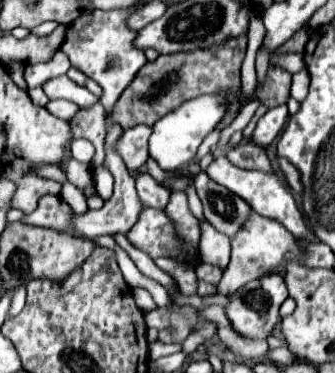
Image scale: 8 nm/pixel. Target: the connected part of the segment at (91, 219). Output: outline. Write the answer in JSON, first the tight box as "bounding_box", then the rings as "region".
{"bounding_box":[75,125,145,237],"region":[[[111,125],[109,133],[107,133],[107,139],[105,139],[105,165],[109,167],[111,175],[115,177],[115,191],[113,191],[113,197],[109,201],[105,201],[105,205],[97,211],[87,211],[85,215],[75,215],[75,229],[87,237],[97,237],[97,235],[113,235],[113,233],[123,233],[127,235],[131,231],[131,227],[137,223],[141,211],[145,209],[139,195],[137,195],[137,189],[135,189],[135,179],[133,175],[129,175],[123,159],[119,159],[117,153],[113,153],[113,143],[117,141],[117,135],[121,135],[121,127],[115,127]]]}

